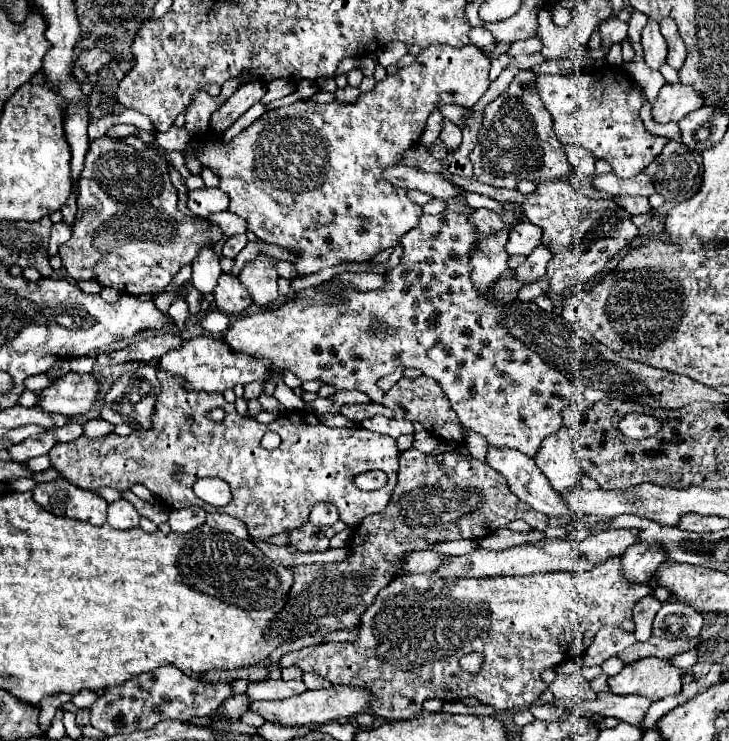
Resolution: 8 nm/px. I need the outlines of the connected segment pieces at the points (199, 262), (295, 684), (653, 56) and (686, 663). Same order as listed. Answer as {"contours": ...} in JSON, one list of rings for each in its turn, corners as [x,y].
{"contours":[[[[205,246],[199,256],[193,260],[193,286],[201,294],[211,294],[217,286],[217,280],[221,276],[221,266],[219,258],[213,252],[213,246]]],[[[261,680],[261,682],[251,682],[247,694],[253,700],[285,700],[295,694],[305,692],[307,686],[301,680]]],[[[653,20],[647,22],[647,26],[641,30],[641,44],[645,50],[647,66],[659,70],[659,66],[665,64],[665,56],[667,56],[667,44],[659,32],[659,22]]],[[[691,650],[691,652],[685,652],[681,656],[671,658],[671,664],[675,664],[677,668],[691,668],[691,666],[697,664],[697,658],[699,658],[699,652],[697,650]]]]}

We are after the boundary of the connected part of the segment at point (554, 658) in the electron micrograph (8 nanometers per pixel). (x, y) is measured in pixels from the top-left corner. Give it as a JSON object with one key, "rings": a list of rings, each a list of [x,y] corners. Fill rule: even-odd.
{"rings":[[[609,558],[607,562],[595,566],[589,572],[547,572],[547,574],[531,574],[531,576],[489,576],[489,578],[441,578],[435,572],[427,572],[427,574],[401,574],[397,578],[391,580],[391,584],[381,590],[381,594],[377,594],[375,604],[371,604],[365,614],[361,616],[361,626],[359,626],[359,638],[349,644],[319,644],[319,646],[311,646],[311,648],[301,648],[297,652],[289,652],[281,658],[281,668],[287,666],[299,666],[303,672],[315,672],[327,680],[331,680],[331,684],[345,684],[345,686],[359,686],[359,688],[369,688],[373,690],[373,714],[383,716],[387,720],[407,720],[413,716],[419,716],[423,712],[423,702],[429,698],[439,698],[445,702],[459,702],[467,696],[475,696],[481,704],[489,704],[497,710],[511,710],[511,708],[523,708],[523,706],[531,706],[533,702],[539,700],[539,694],[543,694],[547,690],[547,684],[541,680],[541,672],[547,668],[555,668],[565,660],[577,660],[579,656],[585,654],[585,650],[589,648],[589,644],[593,642],[595,634],[599,632],[601,626],[611,624],[611,626],[619,626],[623,620],[631,620],[631,612],[637,600],[641,600],[643,596],[651,594],[655,588],[655,578],[651,578],[651,582],[643,582],[643,584],[635,584],[631,580],[627,580],[623,576],[621,570],[621,558]],[[469,652],[481,652],[485,656],[483,662],[483,670],[475,676],[463,672],[459,668],[459,660],[461,656],[469,654]]]}

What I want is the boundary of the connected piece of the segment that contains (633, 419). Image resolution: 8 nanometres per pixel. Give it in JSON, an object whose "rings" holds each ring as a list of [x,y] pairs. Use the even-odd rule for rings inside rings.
{"rings":[[[627,414],[617,428],[631,440],[639,438],[653,438],[661,430],[661,420],[647,416],[647,414]]]}

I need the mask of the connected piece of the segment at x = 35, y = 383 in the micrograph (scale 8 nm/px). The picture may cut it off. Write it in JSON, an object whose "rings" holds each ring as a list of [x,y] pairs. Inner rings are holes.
{"rings":[[[41,374],[41,376],[31,376],[31,378],[27,378],[27,388],[29,388],[29,390],[35,390],[35,392],[41,392],[41,390],[49,388],[51,382],[53,382],[53,378],[49,378],[49,376],[45,376],[45,374]]]}

